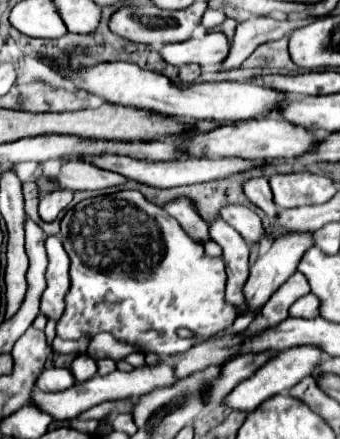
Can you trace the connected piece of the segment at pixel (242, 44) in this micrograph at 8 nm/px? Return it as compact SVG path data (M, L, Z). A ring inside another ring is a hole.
M267 16L249 18L249 20L241 22L237 26L235 38L231 42L229 54L221 62L221 70L239 68L259 44L265 44L265 42L271 42L271 40L279 40L279 38L291 34L291 30L295 30L299 26L305 26L305 24L307 24L307 18L293 20L293 22L289 22L289 20L279 22L279 20L273 20L273 18L267 18Z

